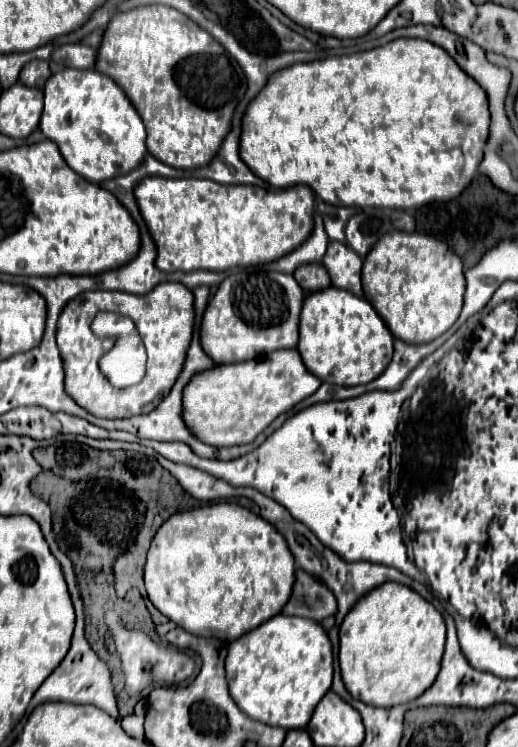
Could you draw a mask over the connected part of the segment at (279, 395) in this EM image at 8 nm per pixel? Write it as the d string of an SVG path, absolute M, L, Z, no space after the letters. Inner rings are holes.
M297 349L269 353L267 357L213 367L201 373L185 389L183 417L193 425L193 433L215 447L251 443L275 417L295 407L301 399L313 395L321 381L303 365Z

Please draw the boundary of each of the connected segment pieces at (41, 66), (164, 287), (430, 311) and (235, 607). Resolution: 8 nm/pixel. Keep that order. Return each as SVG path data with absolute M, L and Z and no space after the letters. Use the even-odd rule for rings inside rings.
M35 59L35 61L29 61L29 63L23 67L23 73L19 75L19 83L27 85L27 87L43 89L49 77L51 77L49 63L47 63L47 61L41 61L41 59Z
M159 283L151 293L147 295L131 295L131 293L123 293L123 291L87 291L81 293L79 297L75 297L73 301L69 301L57 321L57 345L61 349L61 357L63 357L63 367L65 367L65 389L67 393L81 405L85 407L91 415L97 417L105 417L105 419L127 419L127 417L135 417L143 413L143 407L163 399L169 395L171 387L175 385L183 365L185 365L185 357L191 345L191 337L193 337L193 325L195 325L195 299L191 289L187 289L183 283ZM97 311L113 311L113 313L121 313L129 319L133 319L137 323L139 335L143 339L143 345L147 349L147 375L145 379L135 385L135 387L127 387L125 391L117 391L115 387L111 387L107 381L103 381L103 373L97 367L99 357L108 352L115 344L113 337L99 338L91 333L91 321L95 317Z
M391 231L365 257L361 271L367 301L389 325L395 339L429 343L443 335L459 317L465 299L463 259L433 235Z
M215 503L169 517L155 533L145 563L145 587L153 605L189 633L223 641L235 641L281 613L293 585L295 557L285 537L269 521L235 503Z

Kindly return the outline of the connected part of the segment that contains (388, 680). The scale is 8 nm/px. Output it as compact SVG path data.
M387 583L367 593L367 597L363 597L363 601L351 609L341 625L339 639L339 667L347 691L367 705L391 709L421 697L435 683L435 677L439 675L439 661L443 659L445 649L445 621L443 615L413 589Z

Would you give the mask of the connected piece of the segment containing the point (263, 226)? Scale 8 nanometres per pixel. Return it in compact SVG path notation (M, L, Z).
M147 177L135 187L137 205L157 245L157 267L161 271L227 271L231 267L261 265L277 261L299 247L313 229L315 193L307 185L289 189L263 189L253 185L219 185L209 179L165 179Z

